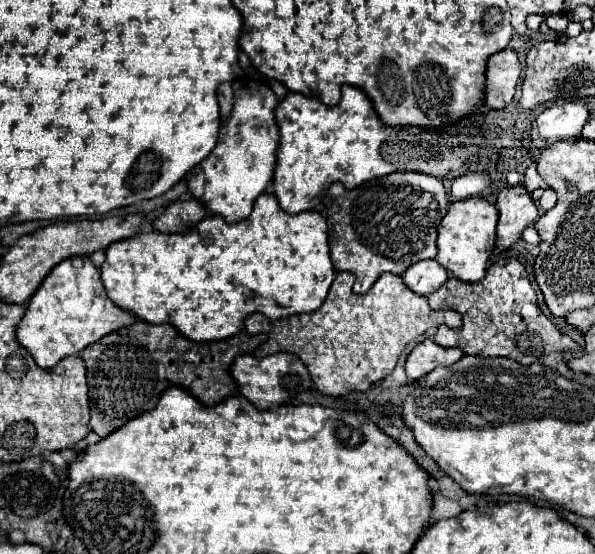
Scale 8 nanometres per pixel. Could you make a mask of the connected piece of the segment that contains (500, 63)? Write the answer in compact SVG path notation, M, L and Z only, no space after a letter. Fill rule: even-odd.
M504 49L488 59L486 71L486 97L484 105L488 109L504 109L516 91L522 67L514 49Z

